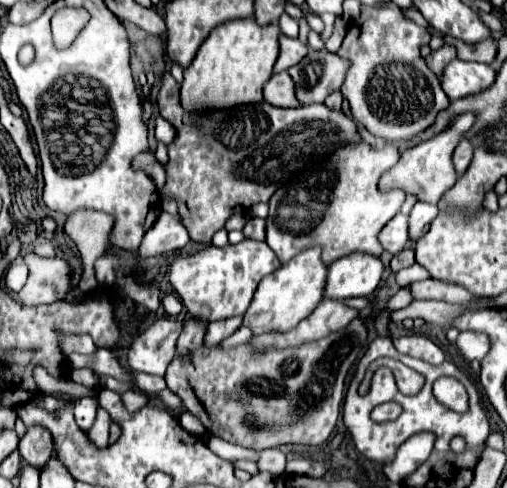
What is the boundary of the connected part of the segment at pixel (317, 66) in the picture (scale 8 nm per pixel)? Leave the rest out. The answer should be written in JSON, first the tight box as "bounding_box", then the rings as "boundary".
{"bounding_box":[287,50,349,106],"boundary":[[[309,50],[299,64],[287,70],[295,82],[295,98],[301,102],[301,106],[323,102],[331,92],[341,88],[347,66],[349,64],[345,64],[345,60],[341,60],[337,54],[327,50]]]}

